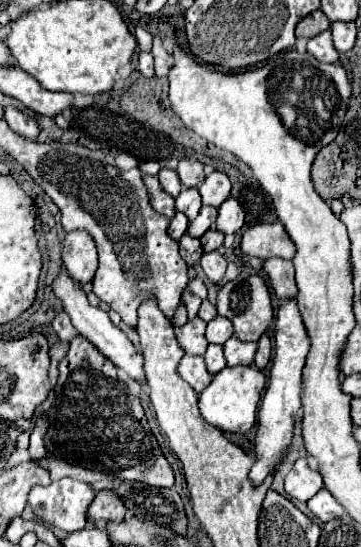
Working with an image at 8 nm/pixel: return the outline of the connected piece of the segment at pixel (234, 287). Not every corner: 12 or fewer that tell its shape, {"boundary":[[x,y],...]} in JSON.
{"boundary":[[259,275],[227,283],[217,311],[235,337],[259,341],[273,321]]}

